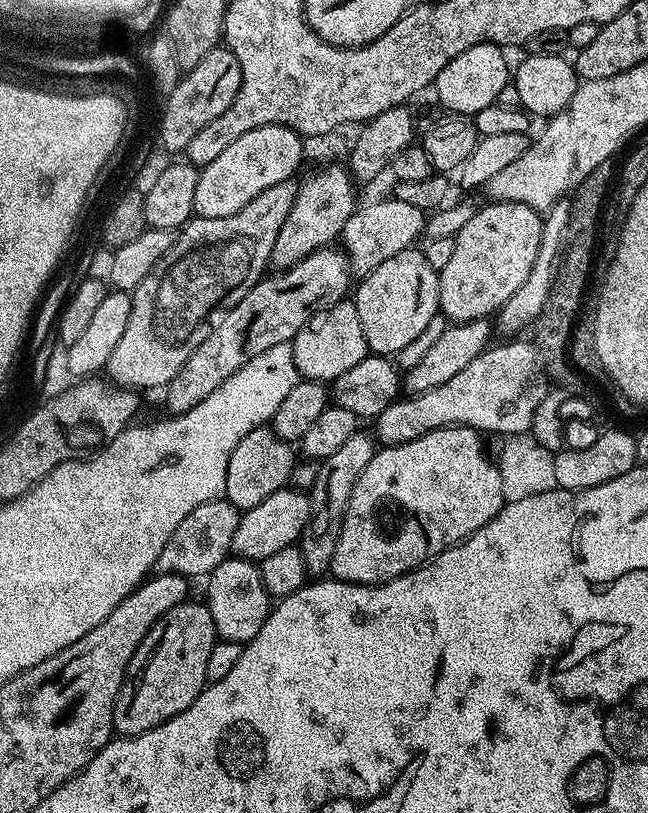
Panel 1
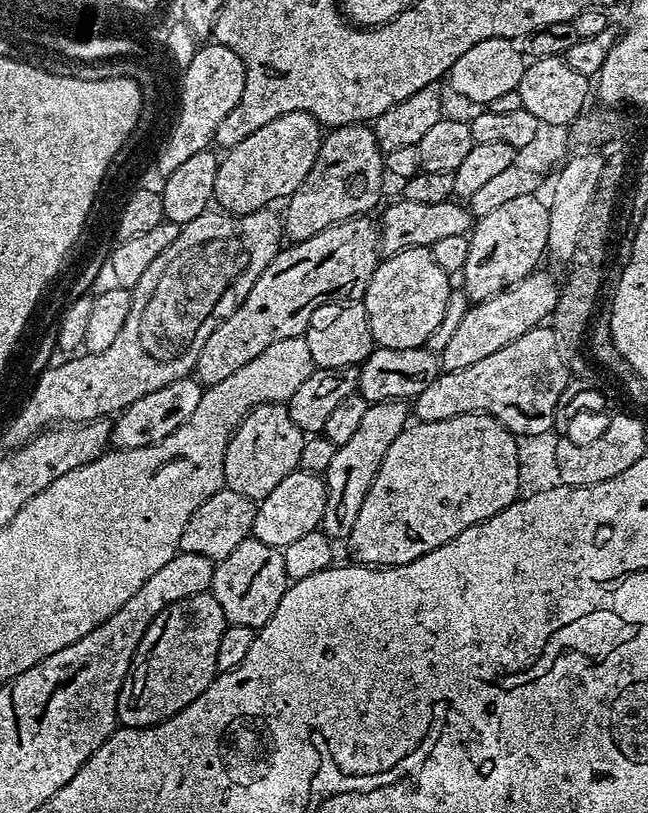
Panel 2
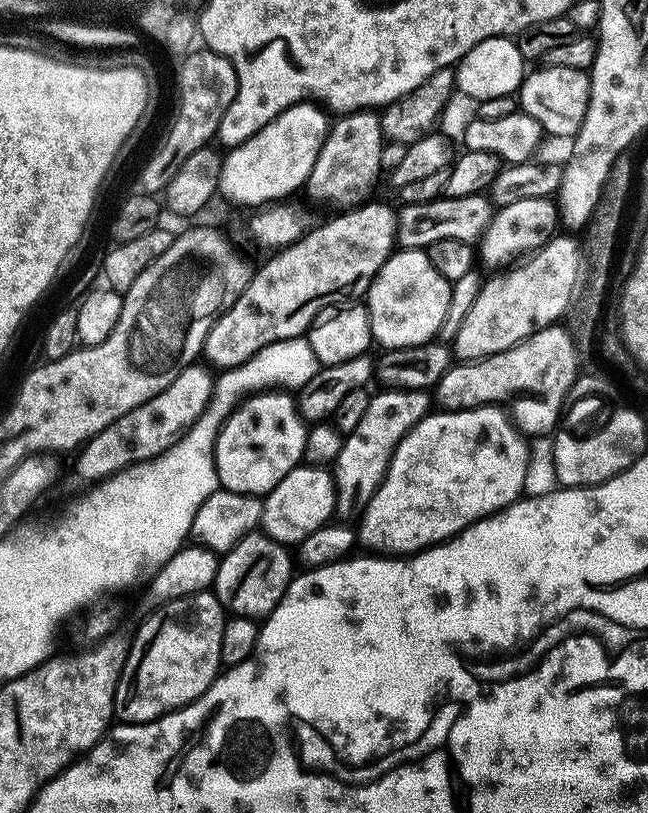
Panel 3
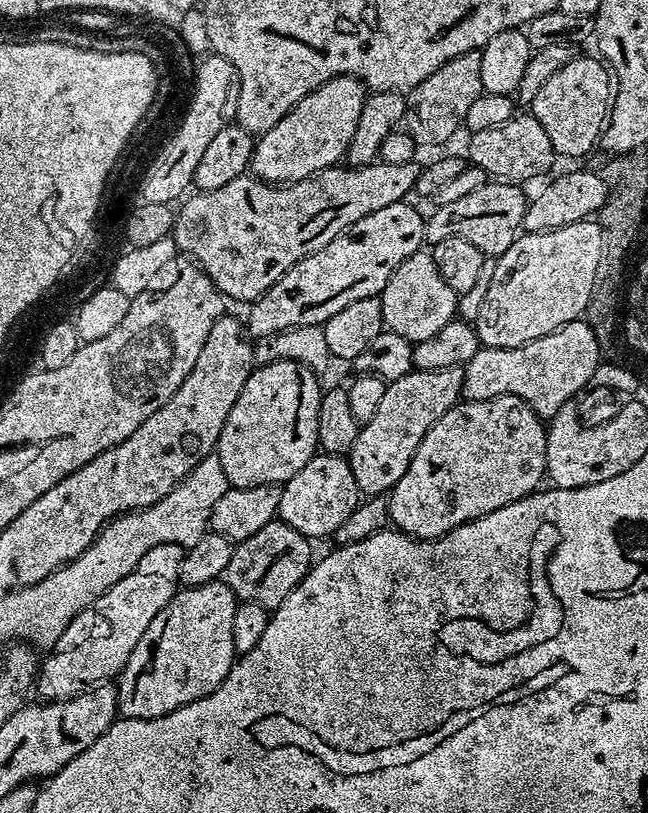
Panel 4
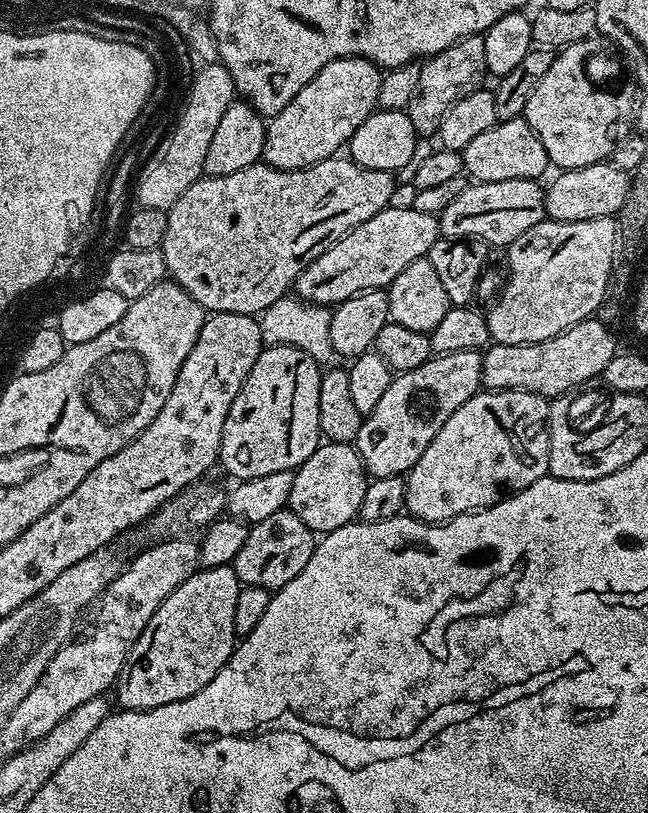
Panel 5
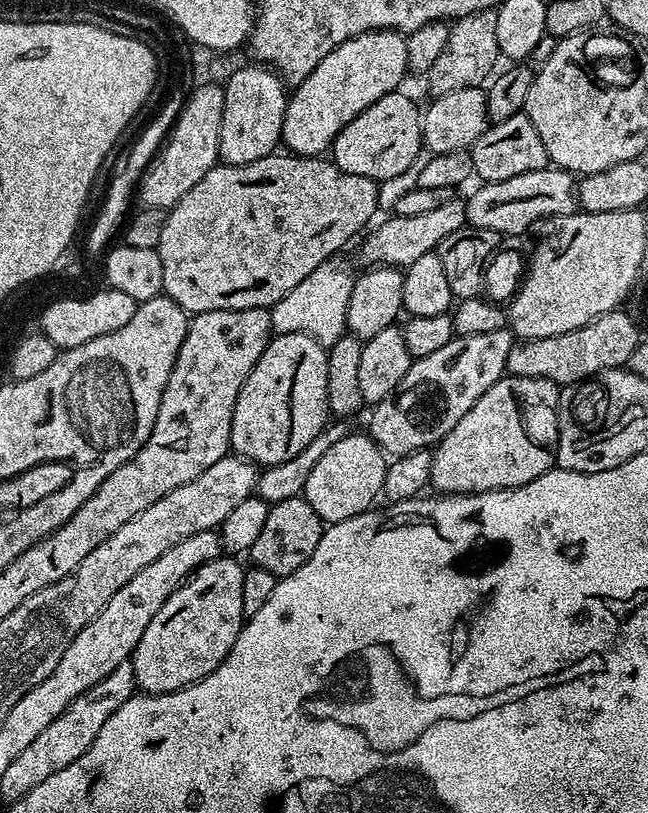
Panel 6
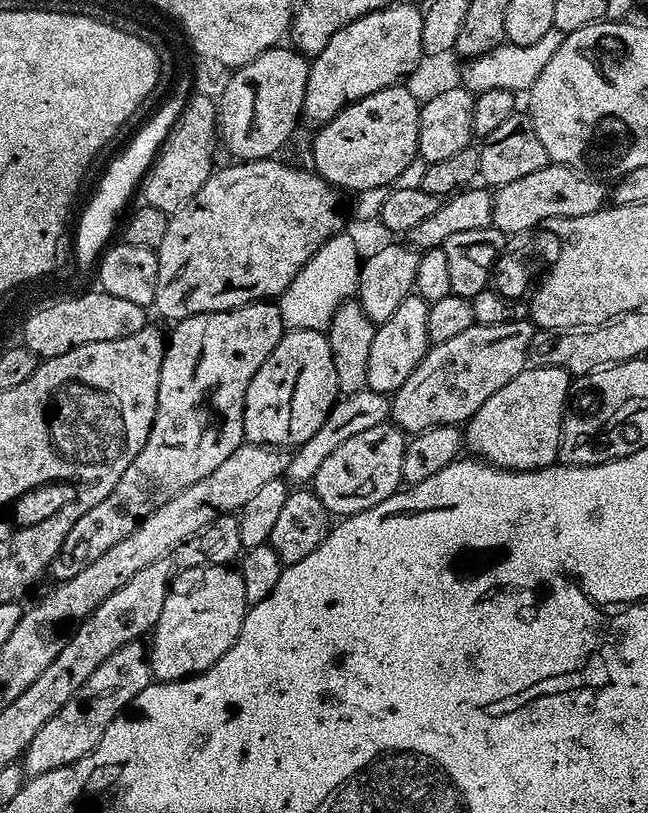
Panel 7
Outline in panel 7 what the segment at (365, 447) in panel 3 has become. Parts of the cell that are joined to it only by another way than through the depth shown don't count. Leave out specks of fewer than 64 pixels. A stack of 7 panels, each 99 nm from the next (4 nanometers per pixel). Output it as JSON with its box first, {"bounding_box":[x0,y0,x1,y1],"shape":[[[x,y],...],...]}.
{"bounding_box":[391,319,534,434],"shape":[[[531,319],[507,320],[494,326],[474,323],[470,330],[462,330],[450,342],[432,344],[422,362],[402,382],[402,386],[391,393],[391,423],[405,434],[425,432],[428,428],[443,424],[463,425],[490,394],[498,394],[506,382],[518,378],[530,360],[534,325]]]}

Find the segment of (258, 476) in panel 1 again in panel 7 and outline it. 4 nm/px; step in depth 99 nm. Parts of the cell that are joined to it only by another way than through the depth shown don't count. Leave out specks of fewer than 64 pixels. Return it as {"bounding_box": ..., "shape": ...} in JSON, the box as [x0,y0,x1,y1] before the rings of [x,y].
{"bounding_box":[244,328,340,450],"shape":[[[293,328],[285,331],[284,337],[278,342],[278,346],[274,346],[270,358],[266,358],[266,362],[262,362],[262,366],[258,366],[258,374],[254,374],[254,378],[250,378],[250,386],[246,386],[246,402],[244,403],[245,441],[249,444],[271,444],[272,447],[281,450],[295,449],[297,446],[307,442],[310,438],[314,438],[318,426],[322,426],[322,422],[326,422],[326,414],[330,414],[330,410],[336,404],[340,395],[338,374],[334,374],[334,354],[330,354],[330,342],[328,341],[327,335],[318,330],[302,330],[301,328]]]}

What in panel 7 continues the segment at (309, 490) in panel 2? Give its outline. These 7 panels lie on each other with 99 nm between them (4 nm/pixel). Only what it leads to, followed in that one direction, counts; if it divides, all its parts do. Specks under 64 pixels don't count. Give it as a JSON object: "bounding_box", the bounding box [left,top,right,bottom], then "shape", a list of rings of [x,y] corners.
{"bounding_box":[310,422,405,518],"shape":[[[391,422],[362,430],[362,434],[354,434],[354,438],[342,442],[342,446],[338,446],[338,450],[334,450],[322,466],[318,466],[318,474],[314,474],[310,485],[311,491],[336,518],[353,516],[378,506],[378,502],[401,491],[405,443],[405,432]]]}

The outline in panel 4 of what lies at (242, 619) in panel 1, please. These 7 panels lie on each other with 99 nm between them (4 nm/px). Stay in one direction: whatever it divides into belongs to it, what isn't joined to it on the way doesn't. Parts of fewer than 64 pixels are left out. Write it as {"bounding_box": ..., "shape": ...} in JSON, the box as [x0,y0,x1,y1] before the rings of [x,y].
{"bounding_box":[222,518,314,610],"shape":[[[277,518],[270,521],[258,534],[239,541],[232,549],[232,557],[222,577],[236,595],[237,601],[254,602],[258,606],[275,610],[298,586],[314,563],[309,537],[303,536],[294,526]]]}

